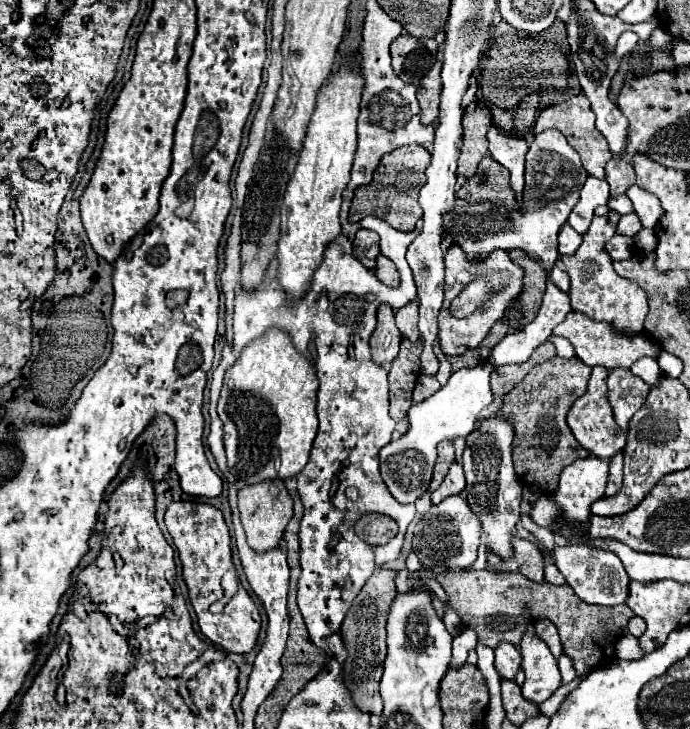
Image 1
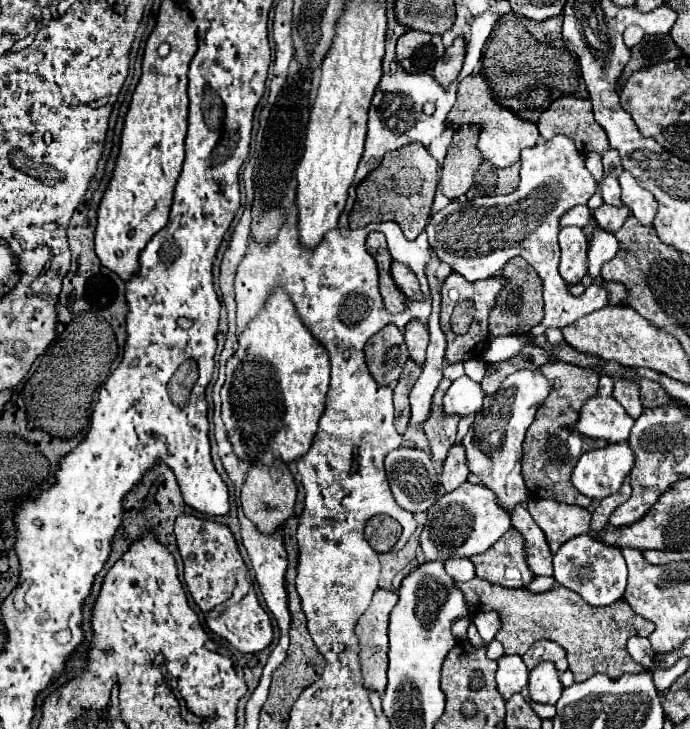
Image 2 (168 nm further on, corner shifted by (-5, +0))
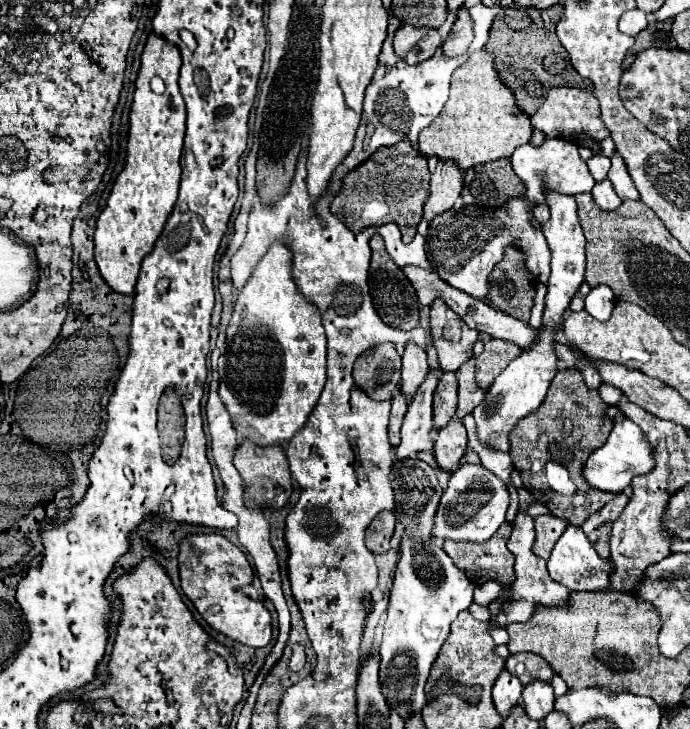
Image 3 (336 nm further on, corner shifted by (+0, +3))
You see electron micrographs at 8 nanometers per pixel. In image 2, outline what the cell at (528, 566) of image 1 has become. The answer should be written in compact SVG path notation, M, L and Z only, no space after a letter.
M513 527L485 553L471 557L475 565L475 573L489 583L517 589L525 587L533 573L525 563L525 549L523 549L523 535Z

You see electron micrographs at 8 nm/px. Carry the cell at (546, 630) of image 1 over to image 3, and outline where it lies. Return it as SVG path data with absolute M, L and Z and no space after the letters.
M520 652L520 654L512 654L506 662L506 668L520 678L522 684L528 684L530 680L534 678L540 678L540 680L546 680L550 682L552 676L554 676L554 670L550 668L550 664L534 654L534 652Z

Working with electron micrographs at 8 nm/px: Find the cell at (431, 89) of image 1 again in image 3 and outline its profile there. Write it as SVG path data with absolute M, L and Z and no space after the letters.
M460 10L446 42L442 44L444 56L462 56L462 54L466 54L472 38L474 38L472 36L472 18L468 16L466 10Z

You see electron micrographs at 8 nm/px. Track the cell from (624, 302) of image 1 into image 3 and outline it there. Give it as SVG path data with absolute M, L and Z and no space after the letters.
M604 180L604 184L596 184L592 188L592 196L594 196L594 202L598 204L600 210L610 212L610 210L616 210L622 204L622 200L616 196L610 180Z

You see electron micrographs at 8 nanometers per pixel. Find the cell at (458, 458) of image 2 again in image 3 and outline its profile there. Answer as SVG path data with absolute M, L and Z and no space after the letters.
M452 420L446 428L442 428L436 434L434 458L444 472L452 474L462 462L464 452L466 452L466 428L462 422Z

